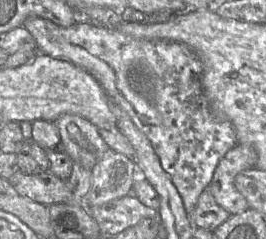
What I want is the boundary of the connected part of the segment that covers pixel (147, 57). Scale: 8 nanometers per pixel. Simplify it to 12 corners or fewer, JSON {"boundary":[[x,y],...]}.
{"boundary":[[29,17],[150,141],[191,216],[237,144],[185,44]]}

